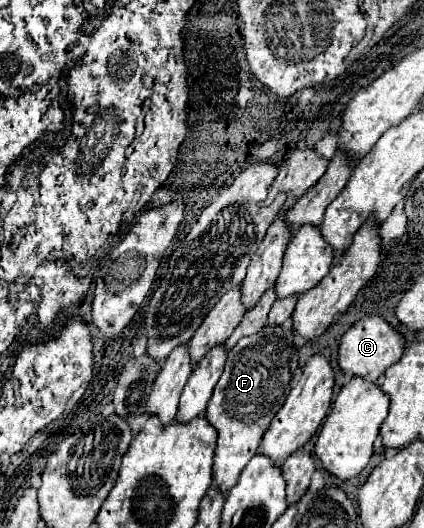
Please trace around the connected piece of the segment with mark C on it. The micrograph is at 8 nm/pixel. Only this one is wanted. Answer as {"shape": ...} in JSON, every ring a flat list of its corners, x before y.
{"shape":[[367,316,359,322,355,322,341,340,339,346,339,366,343,372,351,372,355,376,363,376,365,380,379,380,379,376,395,364,405,350,405,338,401,332,397,332,387,320,379,316]]}

